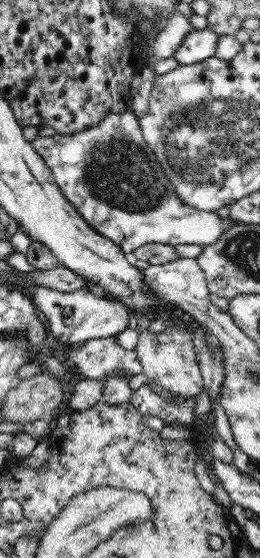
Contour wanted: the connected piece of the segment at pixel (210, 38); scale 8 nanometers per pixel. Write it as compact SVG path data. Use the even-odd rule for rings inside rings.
M208 28L193 29L175 50L173 58L179 65L192 65L214 56L218 45L218 34Z

